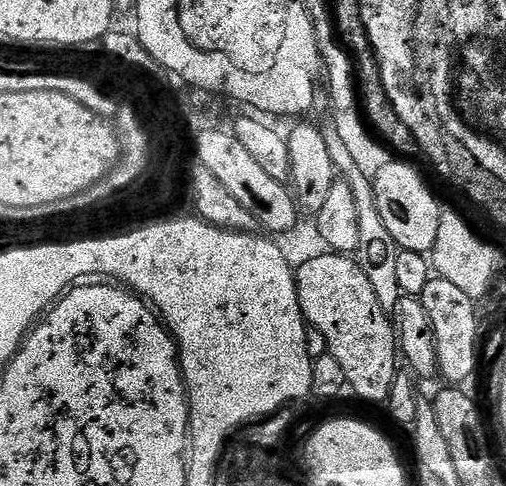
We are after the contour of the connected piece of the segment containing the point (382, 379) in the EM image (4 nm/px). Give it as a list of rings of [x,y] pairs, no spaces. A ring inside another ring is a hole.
[[[330,254],[325,257],[316,258],[297,269],[295,274],[295,285],[299,295],[299,305],[303,311],[303,319],[308,325],[321,334],[325,334],[327,351],[330,356],[341,362],[345,370],[347,387],[353,393],[356,392],[363,400],[386,401],[393,386],[397,373],[395,356],[397,360],[397,329],[392,317],[381,308],[377,295],[373,292],[372,283],[365,276],[355,258],[350,255]]]

